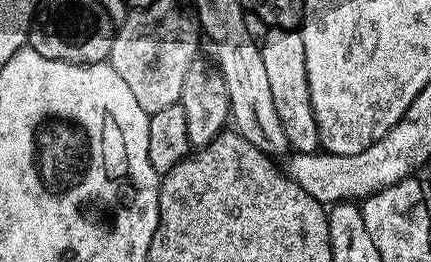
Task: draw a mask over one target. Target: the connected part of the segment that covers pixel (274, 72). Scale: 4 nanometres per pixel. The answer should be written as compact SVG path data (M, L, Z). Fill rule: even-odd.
M271 29L267 36L262 38L261 48L265 72L269 78L269 91L273 94L273 107L277 107L277 119L281 119L288 146L296 153L316 152L320 148L319 132L309 95L302 32L295 29Z

